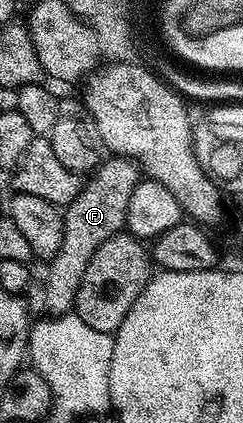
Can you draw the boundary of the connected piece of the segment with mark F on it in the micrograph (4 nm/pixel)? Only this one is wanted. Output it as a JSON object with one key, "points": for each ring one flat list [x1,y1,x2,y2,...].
{"points":[[117,155,107,156,106,160,89,174,88,180,83,184,82,190,72,199,72,203,65,206,62,222,64,223,64,243,60,243,60,251,48,262,50,269,46,273,46,305,51,314,68,313,73,310,76,291,80,291,80,279,84,279,84,270,92,255,96,255,97,249,112,235,123,232,126,229,126,216,128,215,128,198,132,191,136,191,140,180,140,166,137,161,129,157]]}

